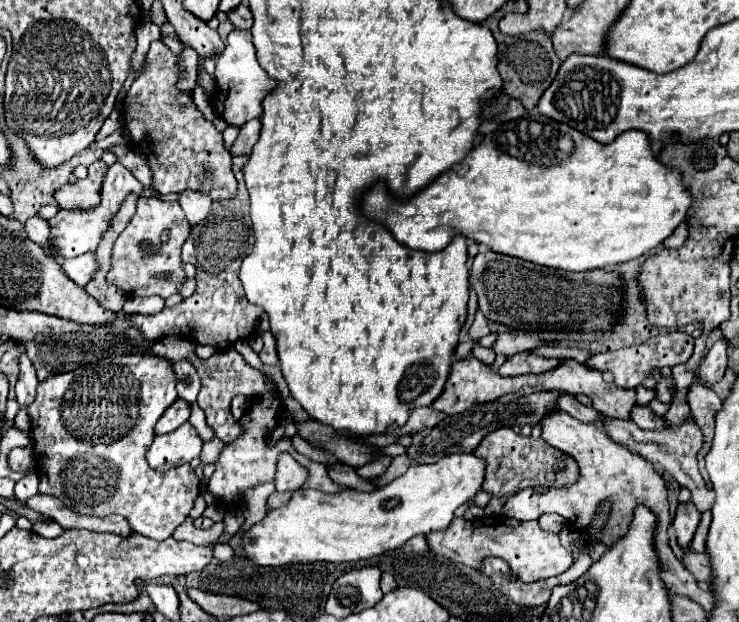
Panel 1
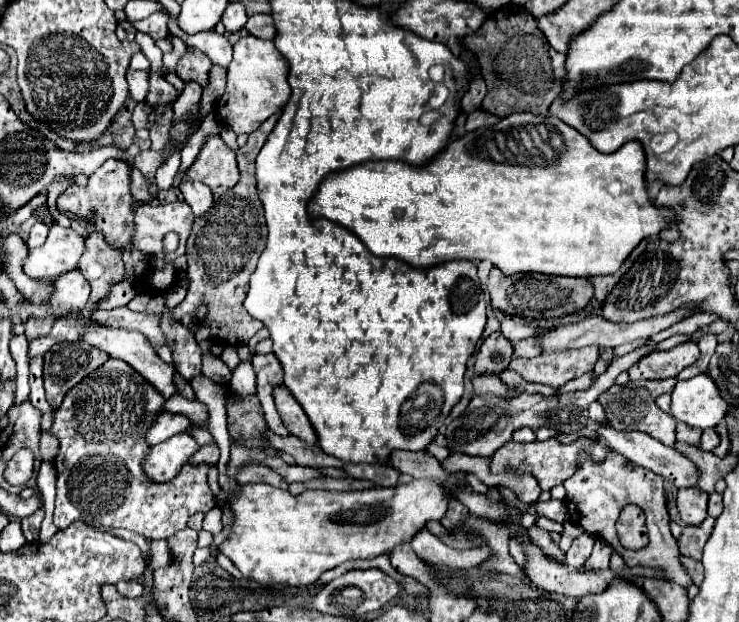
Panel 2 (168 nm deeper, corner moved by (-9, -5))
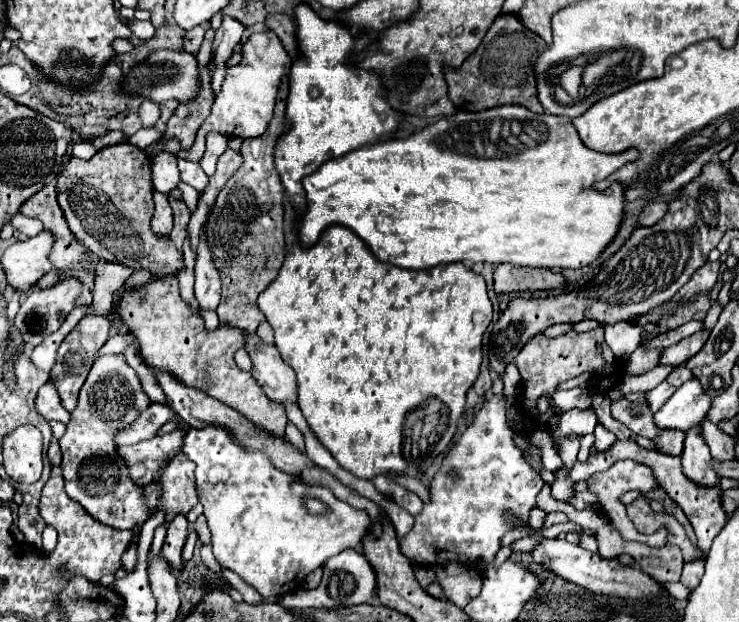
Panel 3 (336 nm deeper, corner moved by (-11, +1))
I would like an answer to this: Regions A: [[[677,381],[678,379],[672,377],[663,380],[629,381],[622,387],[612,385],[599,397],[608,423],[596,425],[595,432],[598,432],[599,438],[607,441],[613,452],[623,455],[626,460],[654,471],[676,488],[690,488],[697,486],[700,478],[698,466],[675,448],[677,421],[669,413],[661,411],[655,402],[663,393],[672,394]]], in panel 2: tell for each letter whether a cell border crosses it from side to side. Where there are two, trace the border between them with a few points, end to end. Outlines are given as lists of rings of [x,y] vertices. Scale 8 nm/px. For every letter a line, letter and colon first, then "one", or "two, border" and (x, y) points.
A: two, border (608, 423), (618, 430), (645, 432), (662, 443), (673, 446)

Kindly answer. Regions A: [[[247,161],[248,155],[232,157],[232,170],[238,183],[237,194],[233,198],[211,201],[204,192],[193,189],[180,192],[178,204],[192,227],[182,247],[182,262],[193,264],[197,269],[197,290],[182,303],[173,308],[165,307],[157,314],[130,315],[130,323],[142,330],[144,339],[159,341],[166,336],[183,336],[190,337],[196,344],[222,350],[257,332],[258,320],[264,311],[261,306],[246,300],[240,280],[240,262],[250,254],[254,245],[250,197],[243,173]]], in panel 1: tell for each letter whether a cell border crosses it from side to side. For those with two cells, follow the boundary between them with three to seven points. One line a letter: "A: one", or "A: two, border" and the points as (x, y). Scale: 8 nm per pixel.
A: two, border (212, 201), (211, 208), (206, 217), (192, 227)

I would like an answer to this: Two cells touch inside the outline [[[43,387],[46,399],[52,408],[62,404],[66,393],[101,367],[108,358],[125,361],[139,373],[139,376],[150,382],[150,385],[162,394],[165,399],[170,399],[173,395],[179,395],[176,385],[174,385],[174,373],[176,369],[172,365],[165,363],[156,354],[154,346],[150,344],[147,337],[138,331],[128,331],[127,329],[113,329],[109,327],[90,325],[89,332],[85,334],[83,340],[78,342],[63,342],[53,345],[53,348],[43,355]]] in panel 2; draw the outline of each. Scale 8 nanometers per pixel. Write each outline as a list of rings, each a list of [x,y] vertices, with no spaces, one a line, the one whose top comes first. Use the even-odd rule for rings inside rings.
[[[95,324],[90,325],[89,332],[85,334],[83,340],[86,340],[90,346],[93,346],[95,349],[100,349],[107,353],[109,358],[120,359],[125,361],[139,373],[139,376],[146,379],[150,382],[150,385],[162,394],[162,397],[165,399],[170,399],[173,395],[179,395],[176,385],[174,385],[174,373],[176,369],[172,365],[165,363],[160,357],[156,354],[154,346],[150,344],[147,337],[142,335],[138,331],[128,331],[127,329],[113,329],[109,327],[96,326]]]
[[[81,340],[53,345],[43,358],[43,387],[48,403],[55,410],[62,404],[66,393],[101,367],[109,356]]]

